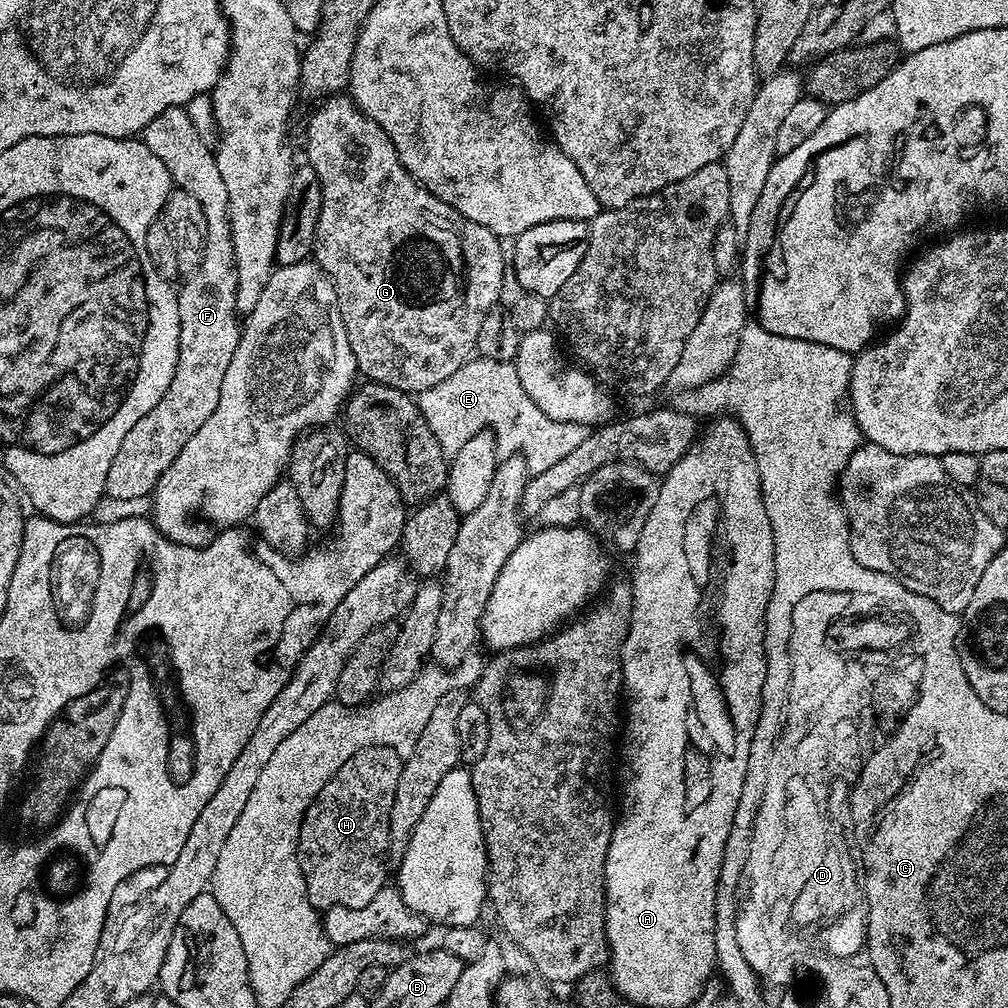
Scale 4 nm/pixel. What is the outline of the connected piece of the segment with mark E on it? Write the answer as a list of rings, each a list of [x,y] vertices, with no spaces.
[[[469,358],[462,367],[454,370],[454,374],[450,374],[450,378],[419,393],[418,403],[420,413],[426,418],[434,438],[438,438],[445,457],[455,456],[466,442],[470,442],[470,438],[474,438],[474,434],[488,429],[496,438],[497,449],[504,454],[519,454],[532,474],[566,458],[566,454],[570,454],[570,450],[579,446],[589,434],[589,429],[583,424],[563,424],[542,414],[542,410],[534,406],[530,394],[522,390],[516,365],[512,362]]]

